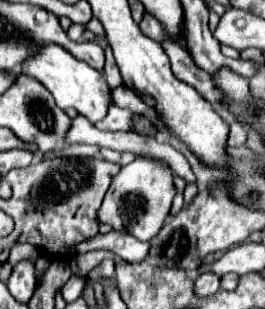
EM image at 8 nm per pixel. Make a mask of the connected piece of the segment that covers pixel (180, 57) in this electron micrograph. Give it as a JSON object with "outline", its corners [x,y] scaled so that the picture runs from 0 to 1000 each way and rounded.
{"outline":[[[638,126],[615,133],[608,146],[615,146],[630,184],[645,191],[645,223],[653,223],[653,236],[660,236],[668,256],[728,275],[796,333],[834,327],[834,301],[796,275],[789,236],[774,236],[766,223],[751,223],[706,165],[691,165],[668,139],[653,139]]]}

